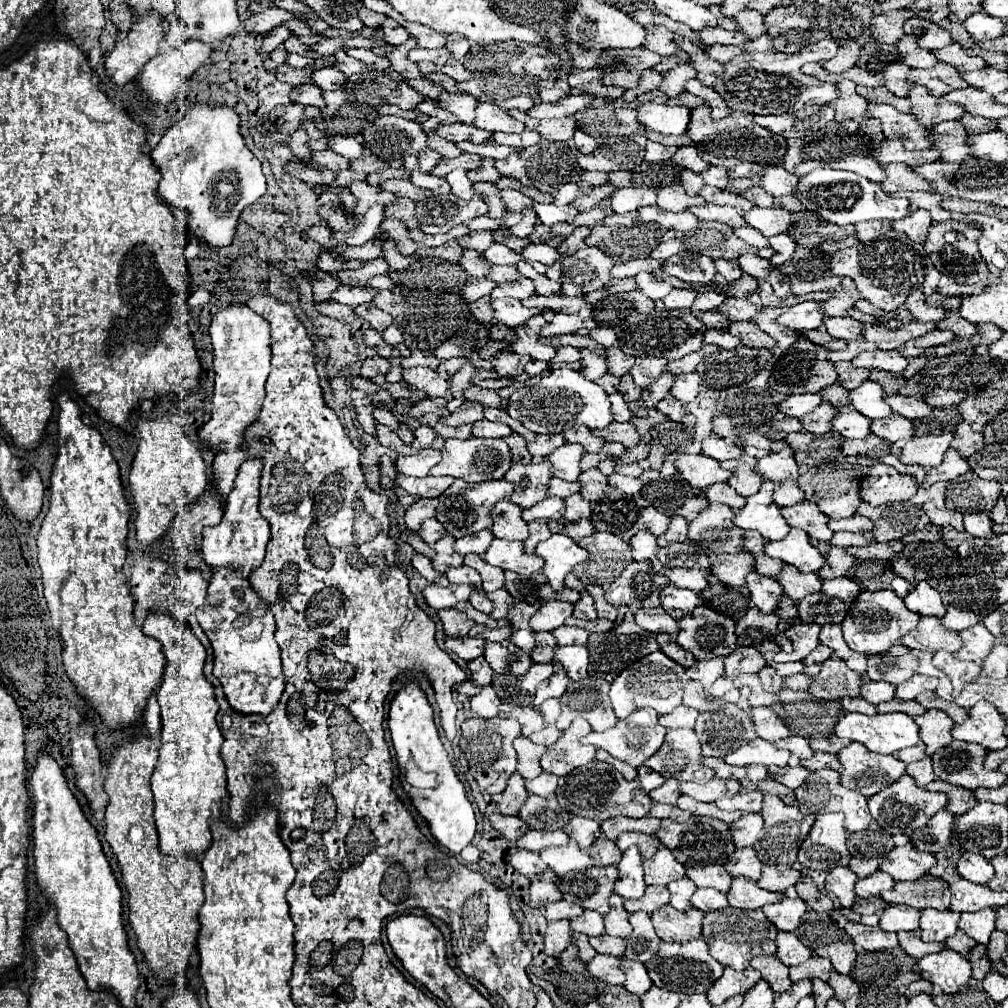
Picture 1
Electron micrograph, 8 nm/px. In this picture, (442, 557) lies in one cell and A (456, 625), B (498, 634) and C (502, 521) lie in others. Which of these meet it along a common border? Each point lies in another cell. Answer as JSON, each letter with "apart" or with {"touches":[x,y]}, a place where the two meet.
{"A":"apart","B":"apart","C":"apart"}

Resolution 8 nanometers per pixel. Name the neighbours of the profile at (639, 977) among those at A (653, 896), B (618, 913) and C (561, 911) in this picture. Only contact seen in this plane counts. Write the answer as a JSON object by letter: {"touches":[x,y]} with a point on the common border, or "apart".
{"A":"apart","B":"apart","C":"apart"}

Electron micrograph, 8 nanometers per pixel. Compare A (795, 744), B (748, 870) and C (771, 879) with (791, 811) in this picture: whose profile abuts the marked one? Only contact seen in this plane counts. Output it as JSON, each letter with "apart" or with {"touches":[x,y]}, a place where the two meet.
{"A":"apart","B":{"touches":[757,855]},"C":{"touches":[778,864]}}

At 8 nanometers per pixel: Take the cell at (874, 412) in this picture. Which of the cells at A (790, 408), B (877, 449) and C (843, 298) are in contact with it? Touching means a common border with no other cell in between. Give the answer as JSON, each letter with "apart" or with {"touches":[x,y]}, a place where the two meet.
{"A":"apart","B":"apart","C":"apart"}

